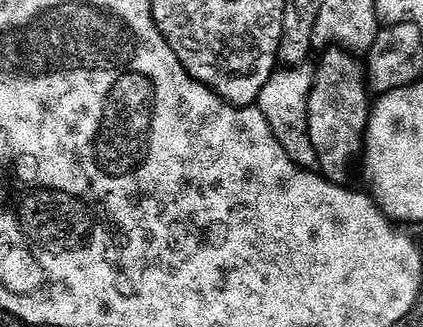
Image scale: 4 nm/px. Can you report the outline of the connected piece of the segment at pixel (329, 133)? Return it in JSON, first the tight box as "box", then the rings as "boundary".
{"box":[307,45,372,185],"boundary":[[[332,45],[322,52],[319,67],[314,68],[315,80],[307,102],[309,137],[315,146],[317,167],[323,178],[340,185],[348,182],[351,162],[360,158],[367,119],[371,116],[372,96],[367,89],[365,67],[352,52]]]}

